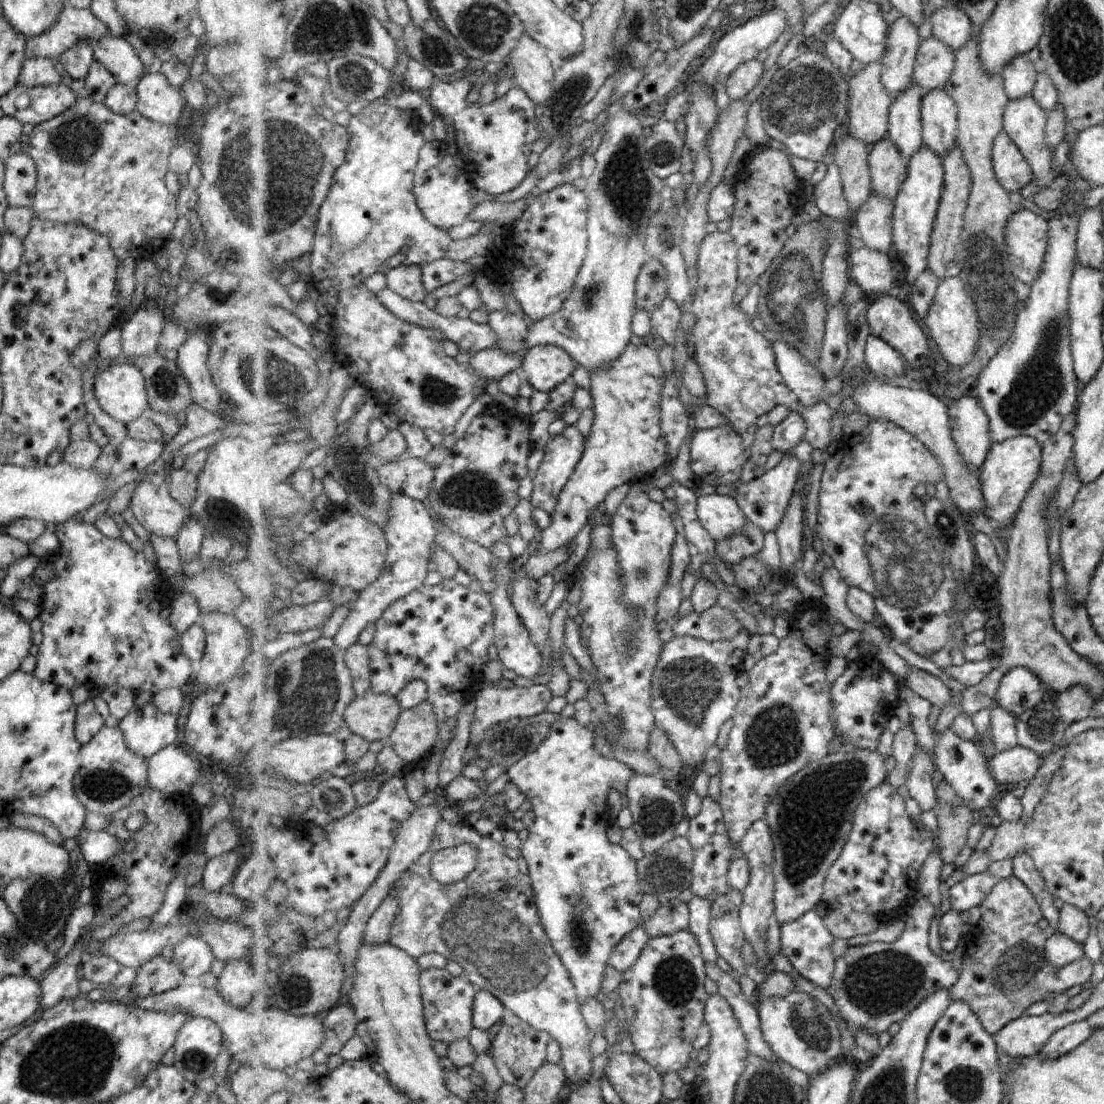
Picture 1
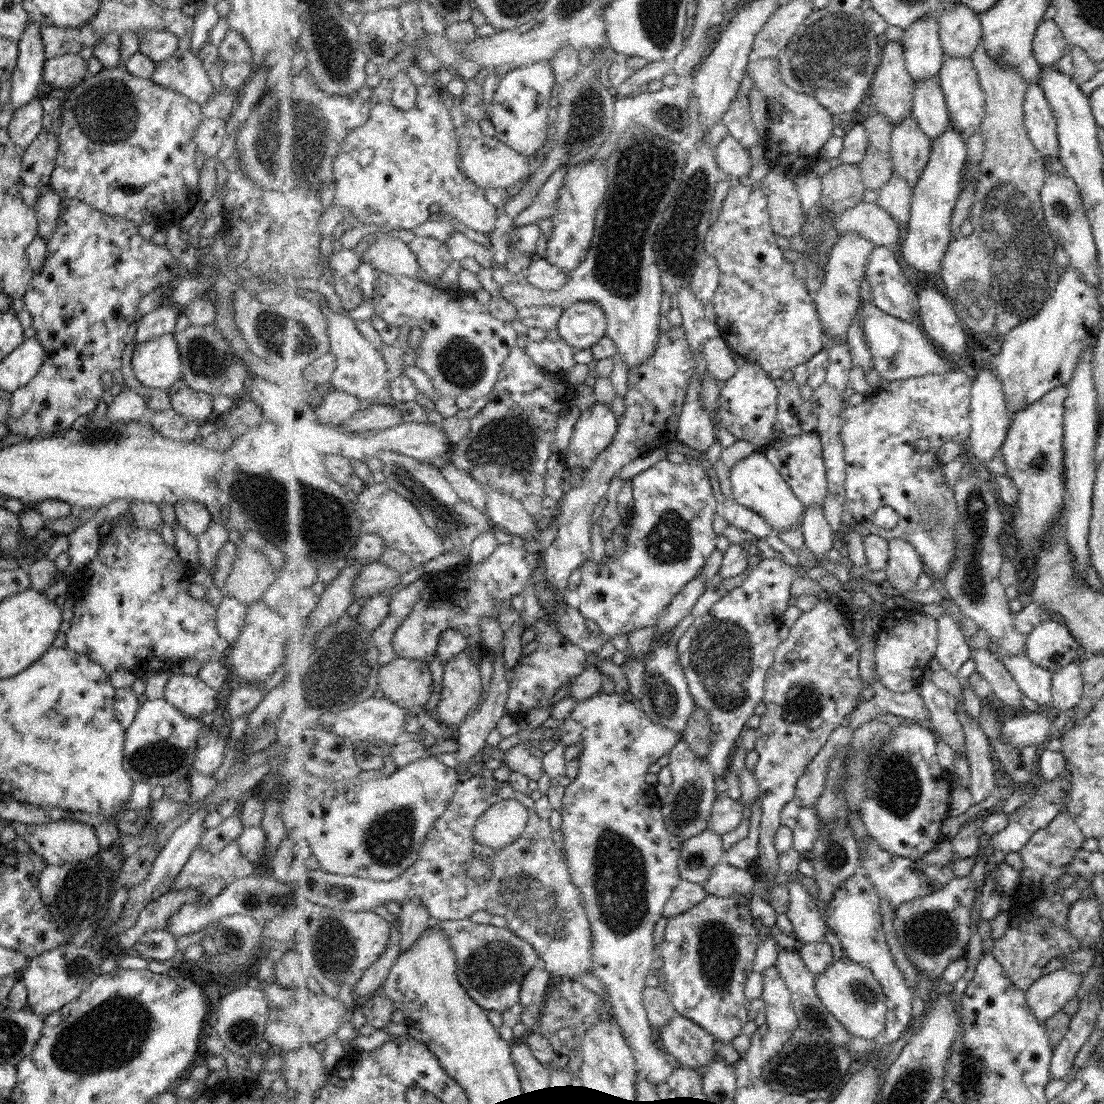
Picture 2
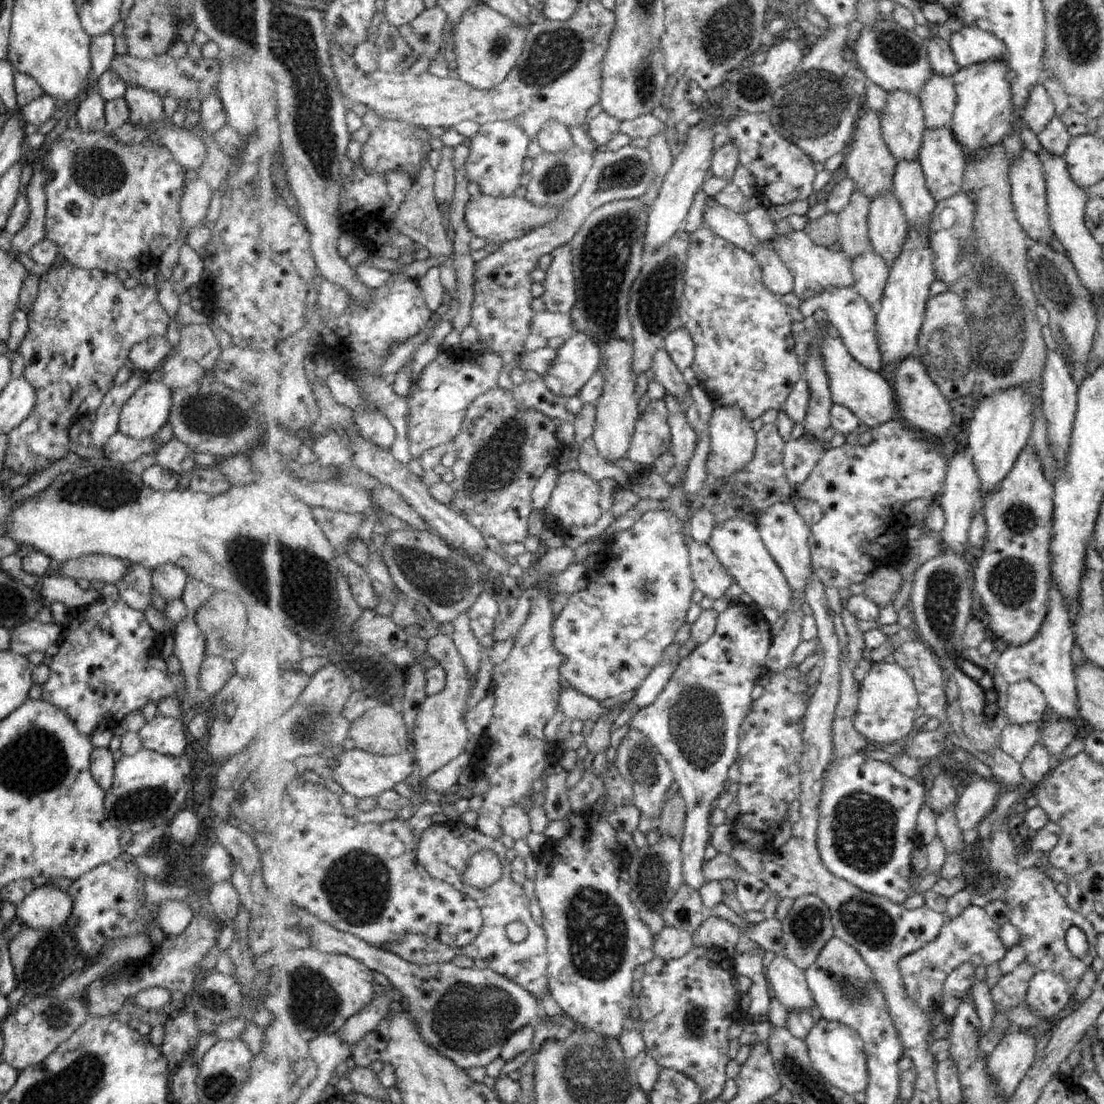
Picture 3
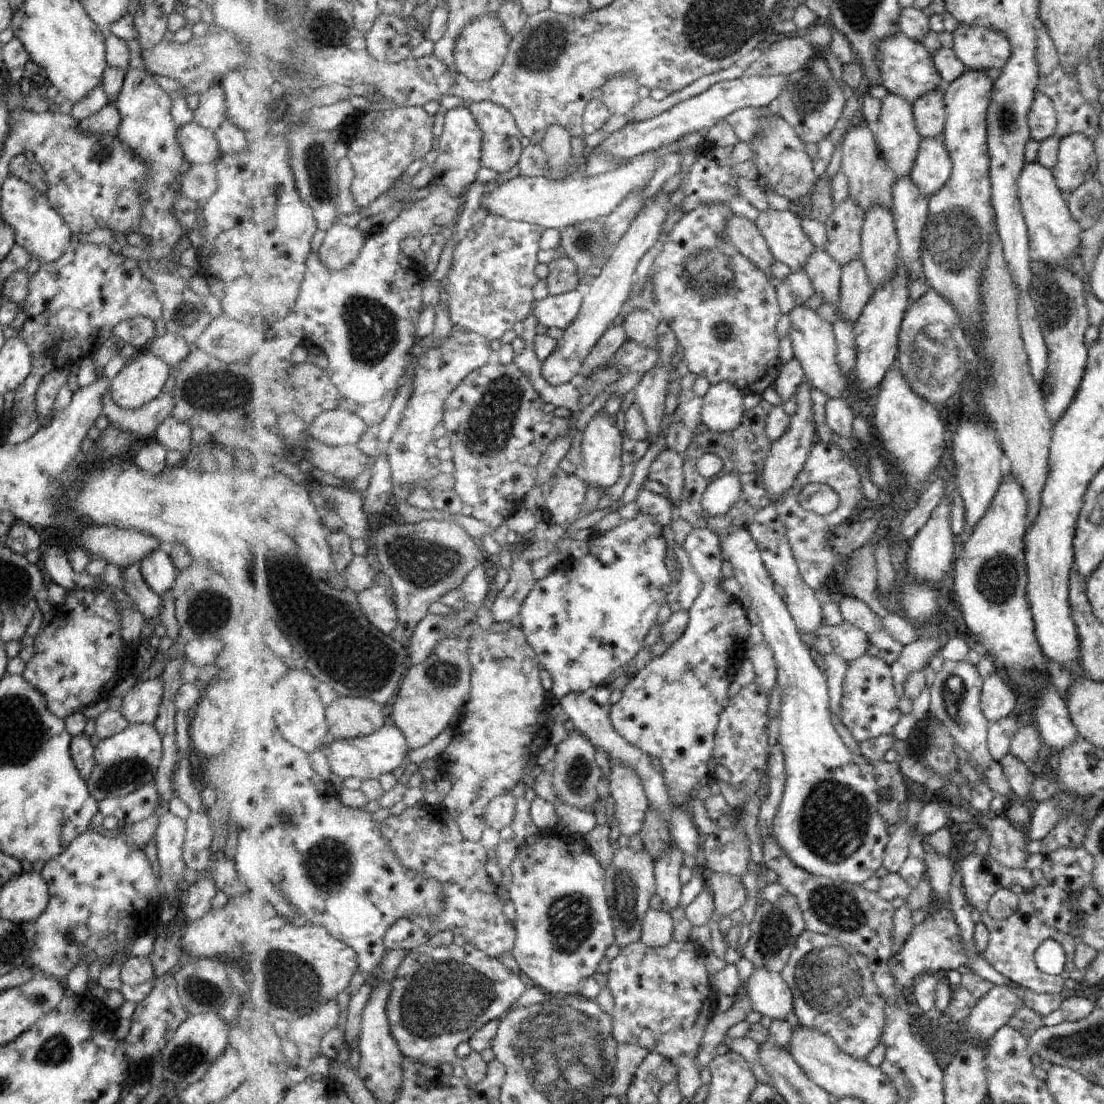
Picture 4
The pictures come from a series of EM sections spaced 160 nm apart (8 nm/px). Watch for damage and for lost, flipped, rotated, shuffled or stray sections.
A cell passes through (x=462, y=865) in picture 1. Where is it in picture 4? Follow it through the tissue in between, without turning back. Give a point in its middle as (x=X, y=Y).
(x=499, y=735)

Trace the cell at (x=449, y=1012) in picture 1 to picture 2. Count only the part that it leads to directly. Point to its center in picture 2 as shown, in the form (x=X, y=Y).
(x=492, y=961)

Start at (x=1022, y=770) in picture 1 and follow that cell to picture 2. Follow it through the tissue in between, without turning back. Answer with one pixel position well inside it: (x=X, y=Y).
(x=1033, y=730)

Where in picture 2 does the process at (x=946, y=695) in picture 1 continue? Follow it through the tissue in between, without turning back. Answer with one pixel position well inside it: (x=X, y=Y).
(x=988, y=664)

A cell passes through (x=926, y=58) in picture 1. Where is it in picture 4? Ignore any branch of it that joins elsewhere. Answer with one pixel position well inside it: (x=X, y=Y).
(x=931, y=112)

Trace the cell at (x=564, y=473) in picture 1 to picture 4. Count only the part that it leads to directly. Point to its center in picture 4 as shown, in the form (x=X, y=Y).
(x=568, y=494)

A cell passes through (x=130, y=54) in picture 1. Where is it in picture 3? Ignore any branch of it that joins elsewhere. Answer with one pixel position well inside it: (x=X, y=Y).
(x=145, y=106)

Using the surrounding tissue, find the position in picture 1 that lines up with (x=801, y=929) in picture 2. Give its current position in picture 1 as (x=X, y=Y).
(x=757, y=971)

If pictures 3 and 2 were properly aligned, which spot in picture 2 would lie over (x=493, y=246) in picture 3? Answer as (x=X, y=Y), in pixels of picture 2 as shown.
(x=513, y=194)

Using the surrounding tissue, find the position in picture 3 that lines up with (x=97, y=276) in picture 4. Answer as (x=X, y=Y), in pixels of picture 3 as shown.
(x=106, y=300)

